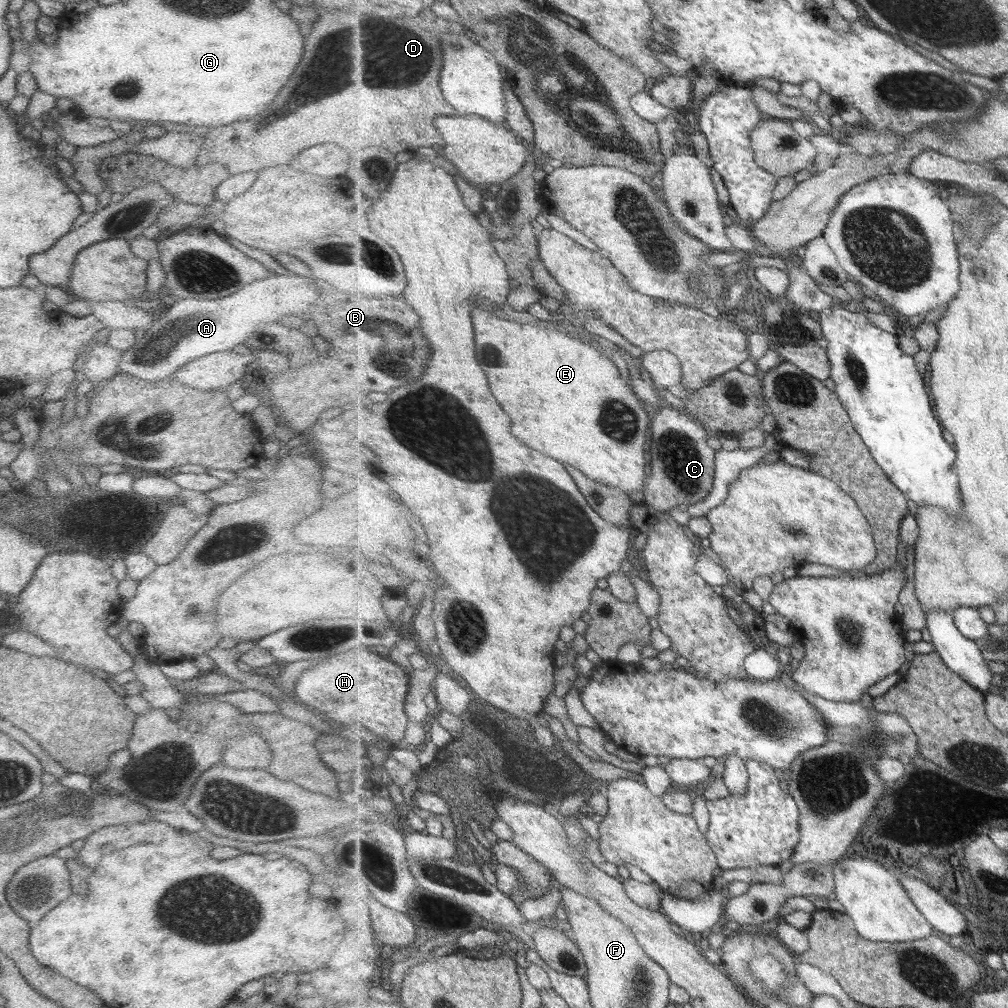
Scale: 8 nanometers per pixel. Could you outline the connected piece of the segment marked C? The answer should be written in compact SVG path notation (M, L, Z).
M664 405L658 415L652 420L652 443L650 445L651 469L645 480L644 504L661 513L669 513L669 510L680 504L690 507L693 504L703 502L712 492L716 479L716 451L709 448L707 440L711 433L704 425L693 419L687 413L672 406Z

